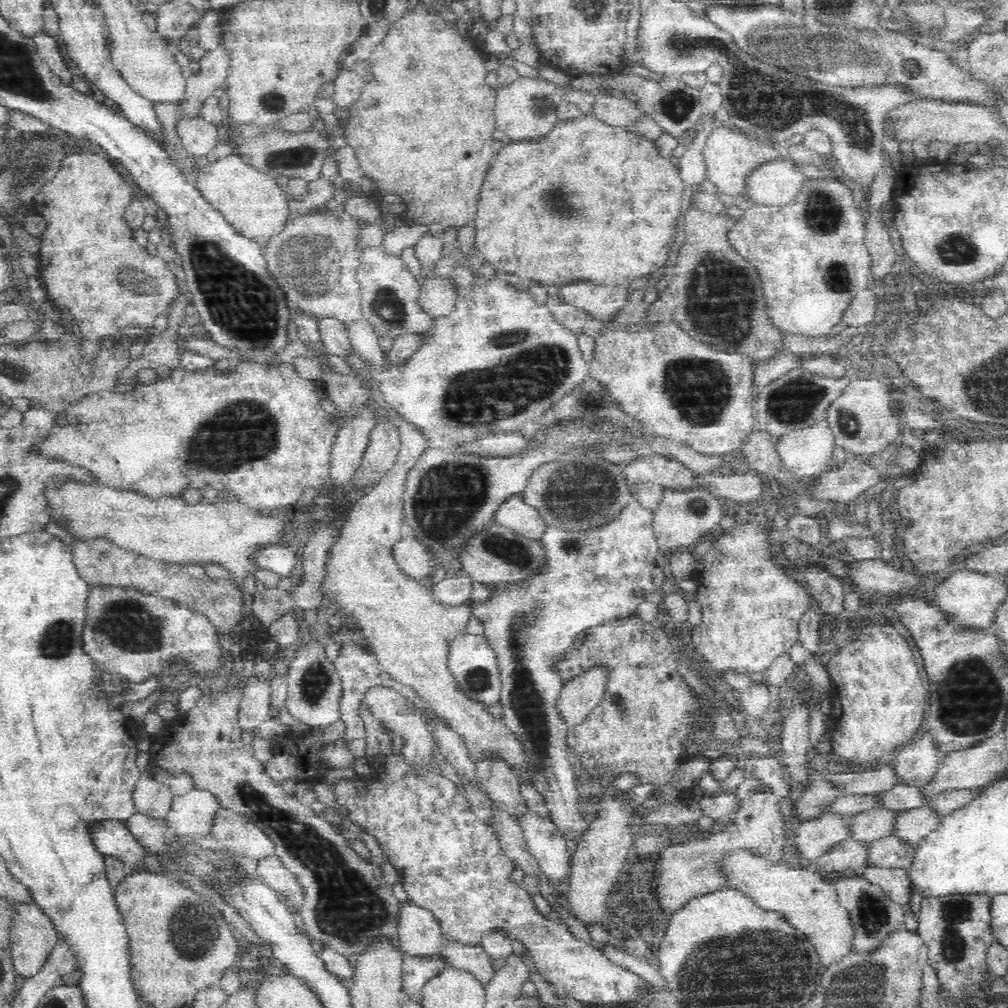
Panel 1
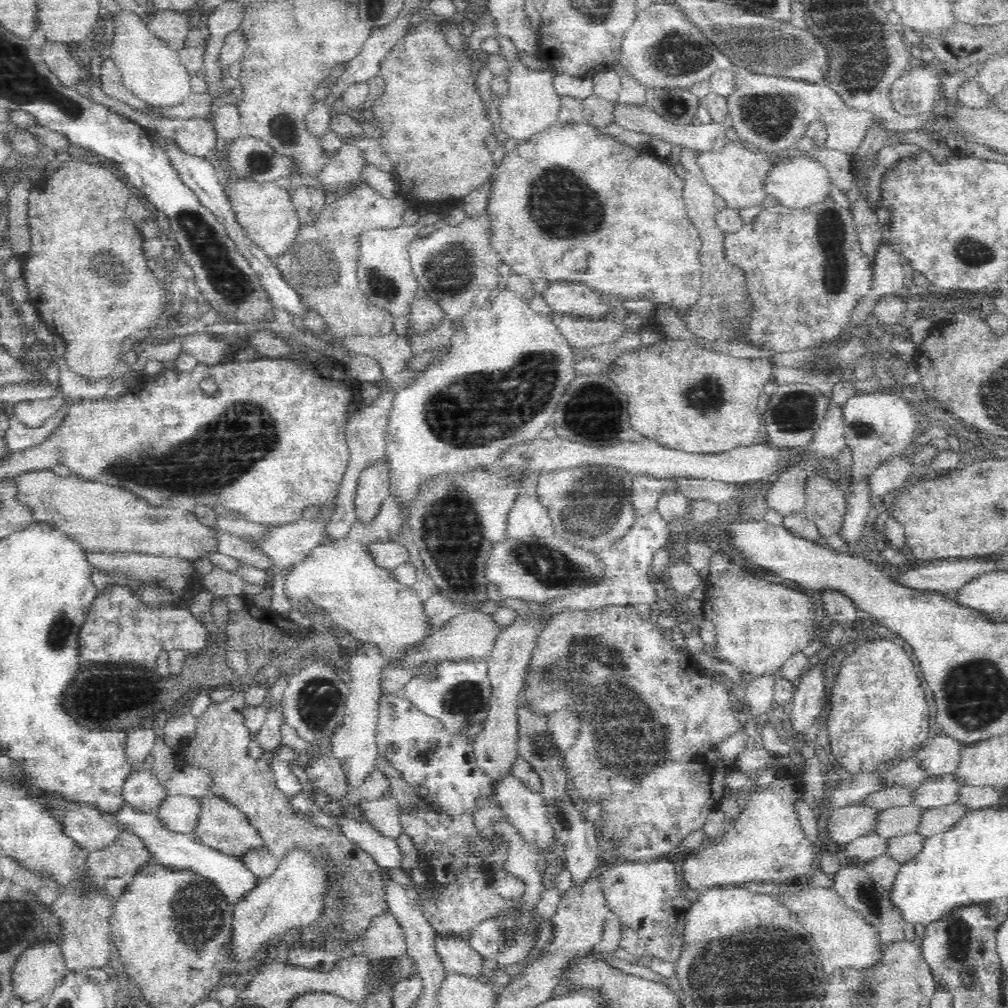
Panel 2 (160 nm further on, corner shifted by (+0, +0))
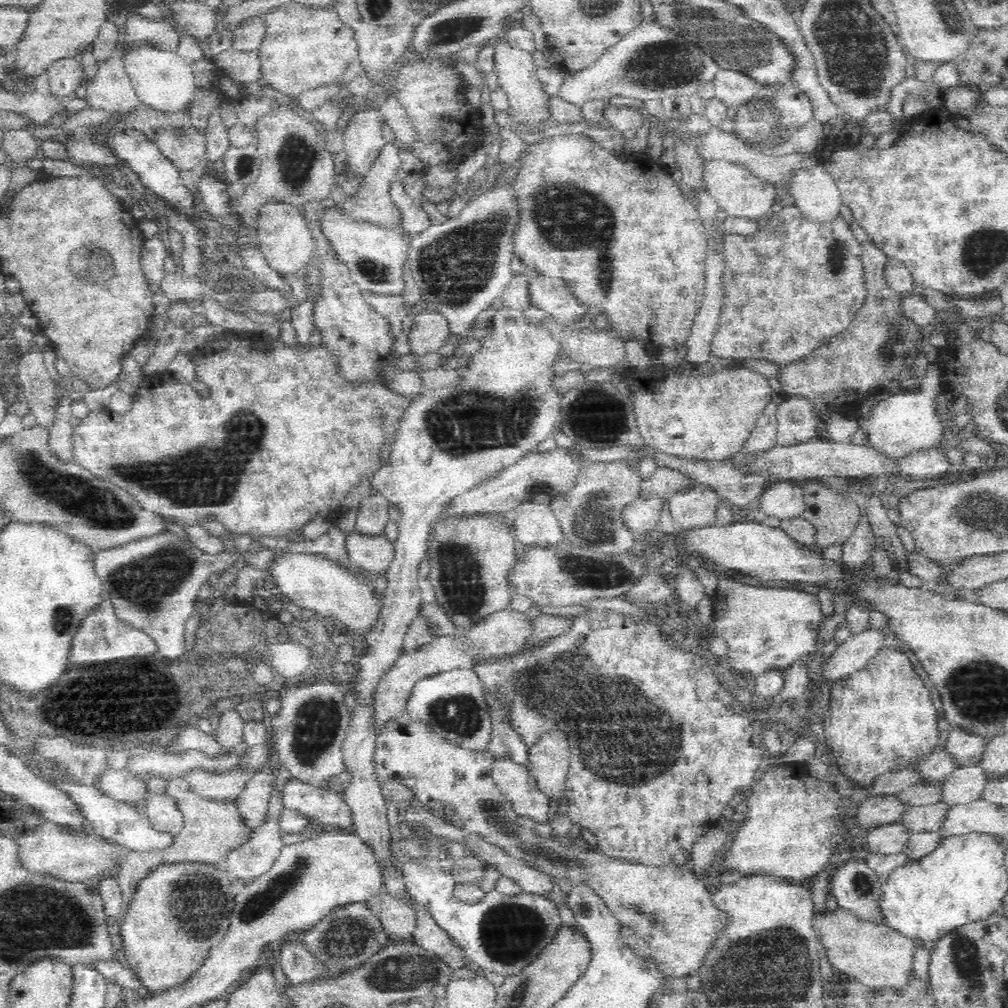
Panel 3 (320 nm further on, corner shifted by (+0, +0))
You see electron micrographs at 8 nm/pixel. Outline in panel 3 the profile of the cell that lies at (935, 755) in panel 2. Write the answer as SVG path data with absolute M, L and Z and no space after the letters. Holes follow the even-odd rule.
M954 727L950 729L943 751L951 756L953 763L958 768L976 766L979 764L987 740L988 738L974 736L959 727Z

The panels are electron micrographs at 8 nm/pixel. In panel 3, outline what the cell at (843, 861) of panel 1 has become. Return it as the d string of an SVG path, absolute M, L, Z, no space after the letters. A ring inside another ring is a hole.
M900 822L890 823L873 828L866 836L866 848L872 854L900 854L905 842L910 838L908 831Z

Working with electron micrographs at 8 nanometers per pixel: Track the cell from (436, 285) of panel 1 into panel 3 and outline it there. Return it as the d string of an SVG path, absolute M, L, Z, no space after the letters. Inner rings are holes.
M431 305L414 316L408 336L408 344L412 353L430 355L444 347L449 336L447 320Z

